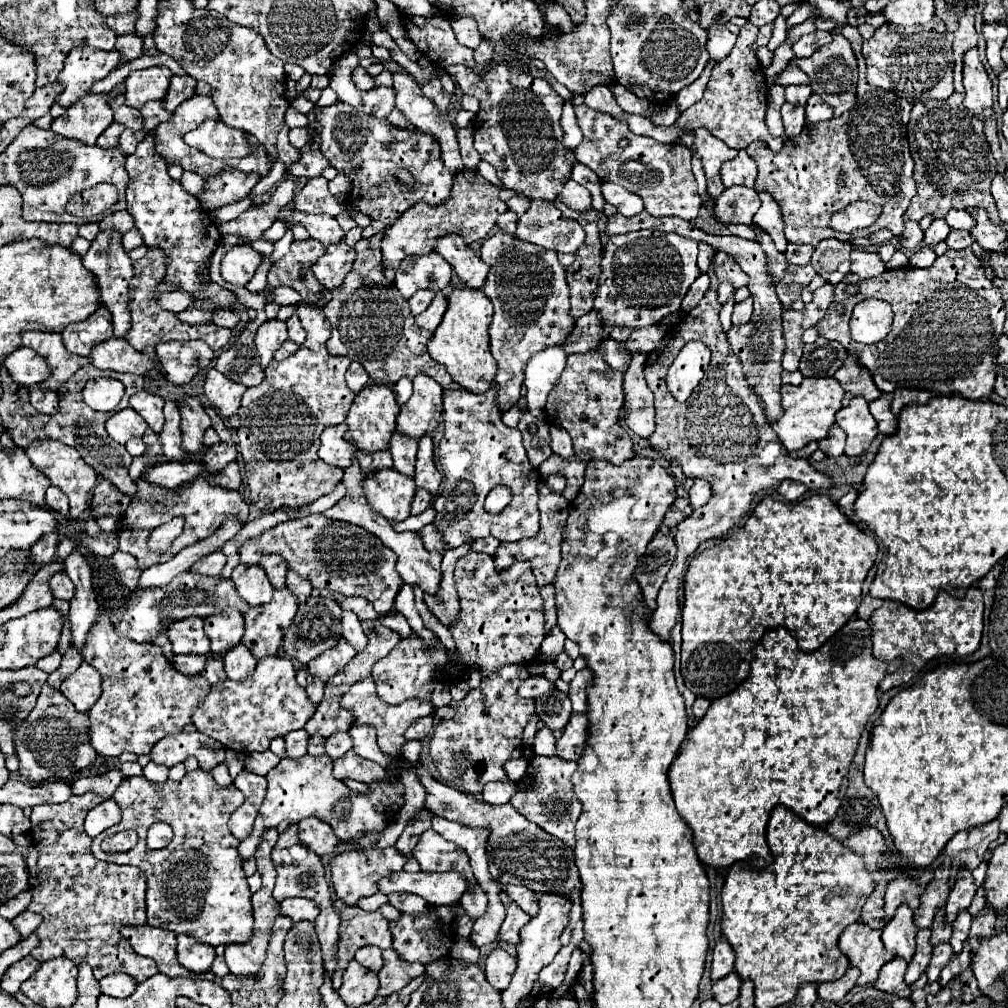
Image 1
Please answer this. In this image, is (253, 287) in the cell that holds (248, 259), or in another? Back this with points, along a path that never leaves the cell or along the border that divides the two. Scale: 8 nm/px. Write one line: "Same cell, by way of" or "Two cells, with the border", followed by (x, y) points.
Two cells, with the border (245, 287), (252, 280), (252, 277), (256, 274), (258, 267), (261, 266), (261, 264), (263, 263), (263, 258)

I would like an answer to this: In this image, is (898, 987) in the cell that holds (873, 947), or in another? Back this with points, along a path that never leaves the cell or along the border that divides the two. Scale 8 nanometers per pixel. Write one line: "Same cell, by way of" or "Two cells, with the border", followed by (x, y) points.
Two cells, with the border (873, 984), (877, 981), (880, 969), (886, 963), (888, 963), (888, 961), (892, 961), (892, 959), (895, 959), (895, 956)

